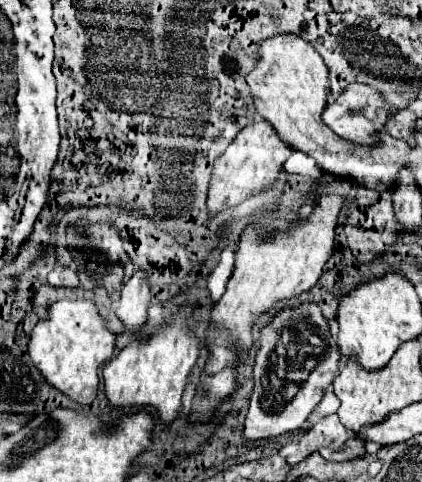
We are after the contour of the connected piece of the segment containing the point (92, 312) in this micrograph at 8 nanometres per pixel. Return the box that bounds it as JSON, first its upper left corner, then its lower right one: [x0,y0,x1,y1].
[29,300,115,404]

